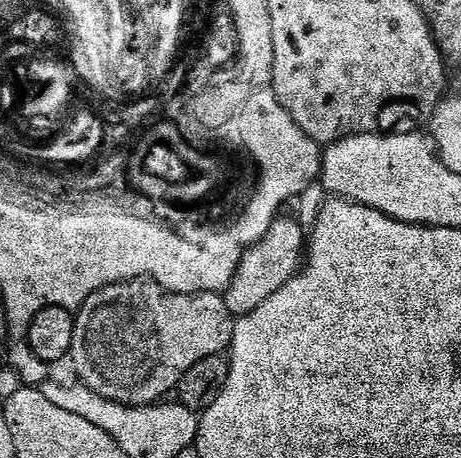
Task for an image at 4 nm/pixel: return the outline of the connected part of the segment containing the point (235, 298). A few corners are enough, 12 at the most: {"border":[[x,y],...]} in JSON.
{"border":[[277,218],[223,292],[235,318],[301,270],[307,232]]}

